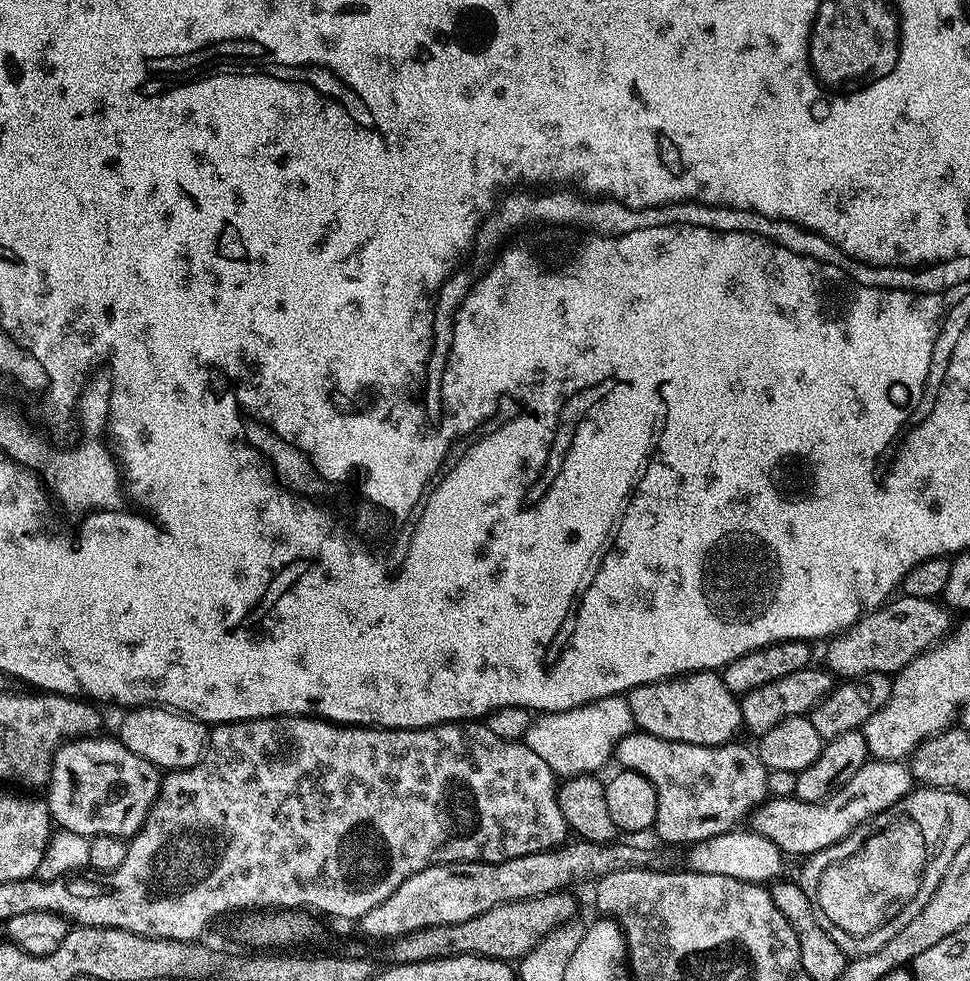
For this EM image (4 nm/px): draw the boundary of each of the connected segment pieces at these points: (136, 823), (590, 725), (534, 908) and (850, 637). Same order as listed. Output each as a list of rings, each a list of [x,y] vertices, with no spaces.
[[[105,734],[82,736],[69,740],[57,748],[52,756],[52,769],[46,785],[48,814],[55,827],[79,836],[118,836],[131,838],[140,830],[140,825],[159,789],[161,769],[155,768],[146,758],[138,758],[134,750],[126,750],[119,738],[112,740]]]
[[[607,696],[605,700],[595,700],[586,706],[578,706],[574,710],[566,712],[543,713],[533,719],[531,729],[527,731],[524,742],[528,748],[542,758],[553,773],[560,778],[573,776],[591,776],[599,773],[599,768],[604,768],[615,757],[616,747],[622,738],[626,738],[636,728],[634,714],[630,712],[630,706],[624,696]]]
[[[565,890],[551,892],[548,896],[539,896],[529,900],[506,902],[486,910],[486,914],[477,914],[474,918],[468,918],[466,922],[456,922],[450,926],[434,926],[426,930],[411,932],[405,936],[400,936],[387,945],[388,956],[392,959],[390,961],[393,965],[441,960],[442,958],[454,958],[455,956],[481,956],[482,958],[519,962],[524,959],[528,952],[538,947],[551,932],[577,919],[576,900],[571,896],[572,894],[571,891]]]
[[[897,595],[882,607],[861,616],[846,632],[841,632],[827,645],[827,671],[836,678],[869,676],[875,672],[895,674],[916,658],[935,648],[953,631],[953,613],[943,603],[926,598]]]

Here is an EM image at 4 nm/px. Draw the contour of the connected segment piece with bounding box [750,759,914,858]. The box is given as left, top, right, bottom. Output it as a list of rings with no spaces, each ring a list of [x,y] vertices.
[[[869,759],[850,782],[823,804],[802,802],[791,796],[781,800],[769,798],[752,813],[750,824],[754,831],[770,838],[770,842],[777,844],[789,857],[807,858],[842,842],[842,838],[849,836],[860,824],[906,798],[913,788],[912,769],[907,763]]]

